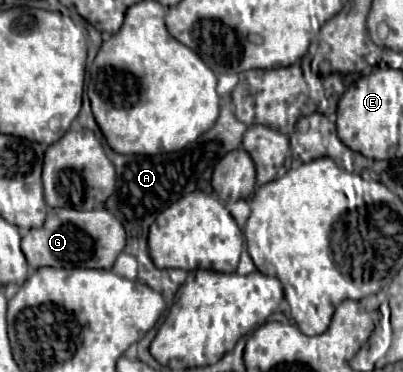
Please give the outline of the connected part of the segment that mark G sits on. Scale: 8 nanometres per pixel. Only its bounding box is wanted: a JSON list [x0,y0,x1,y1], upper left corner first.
[22,208,126,270]

